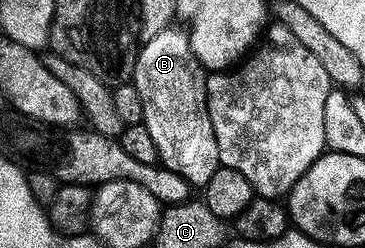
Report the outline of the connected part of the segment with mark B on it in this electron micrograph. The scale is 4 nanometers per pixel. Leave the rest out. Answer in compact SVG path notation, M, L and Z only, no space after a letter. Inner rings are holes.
M167 28L138 48L131 84L135 91L139 91L139 99L143 99L143 124L147 127L151 139L155 139L160 164L183 175L183 179L187 179L193 187L204 187L211 175L215 175L215 171L222 166L219 159L219 143L215 143L215 131L211 127L211 119L205 106L205 94L201 91L189 93L189 85L204 86L205 78L206 74L189 49L189 34L184 28Z

